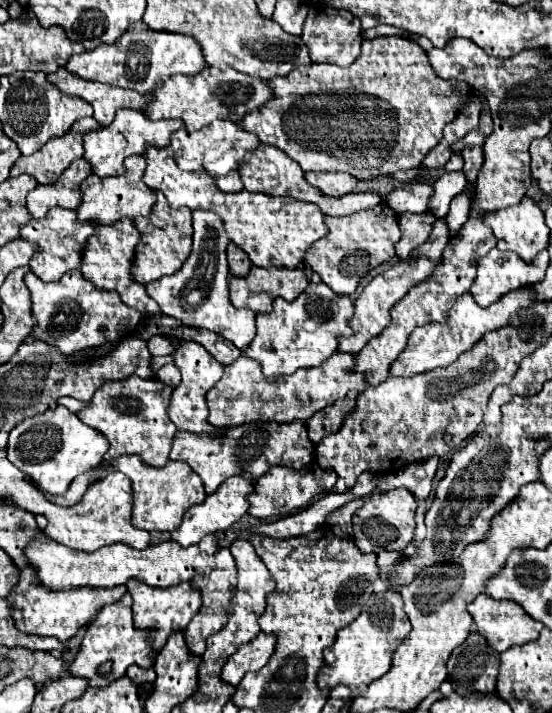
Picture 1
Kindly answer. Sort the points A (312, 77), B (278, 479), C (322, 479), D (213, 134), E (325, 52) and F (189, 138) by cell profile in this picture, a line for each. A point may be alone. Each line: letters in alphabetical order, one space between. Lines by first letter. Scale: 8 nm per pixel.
A
B C
D F
E

